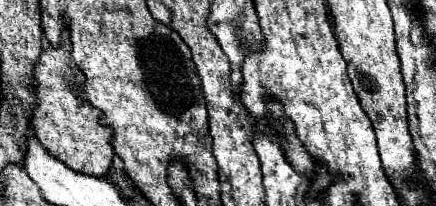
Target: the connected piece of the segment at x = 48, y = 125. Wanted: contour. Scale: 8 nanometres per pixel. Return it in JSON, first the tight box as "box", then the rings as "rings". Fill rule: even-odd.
{"box":[31,28,113,176],"rings":[[[63,28],[61,42],[57,48],[47,46],[39,62],[35,62],[35,94],[37,104],[33,108],[31,126],[37,138],[43,142],[43,146],[49,150],[51,156],[59,158],[65,166],[71,170],[89,174],[89,176],[103,176],[107,174],[111,160],[113,160],[113,146],[111,146],[111,128],[101,126],[99,118],[101,112],[95,110],[89,102],[83,102],[83,98],[75,96],[75,90],[83,86],[83,74],[77,70],[71,62],[69,52],[69,34],[67,28]]]}

